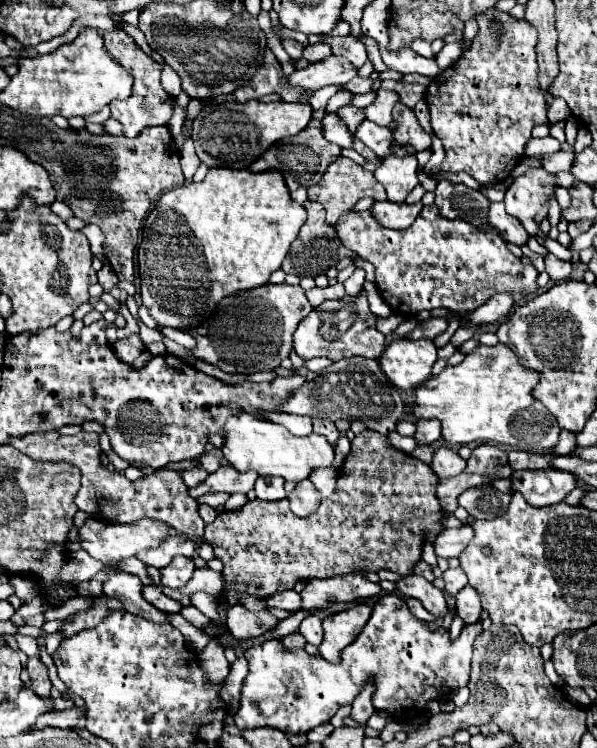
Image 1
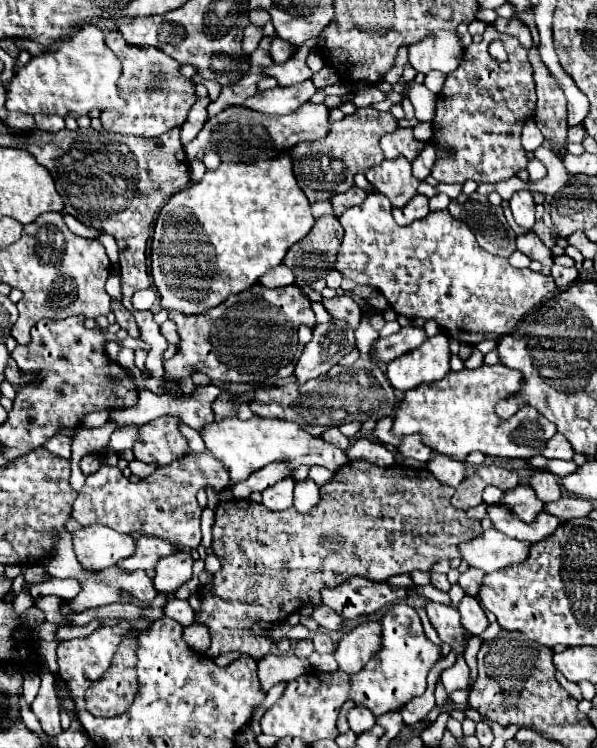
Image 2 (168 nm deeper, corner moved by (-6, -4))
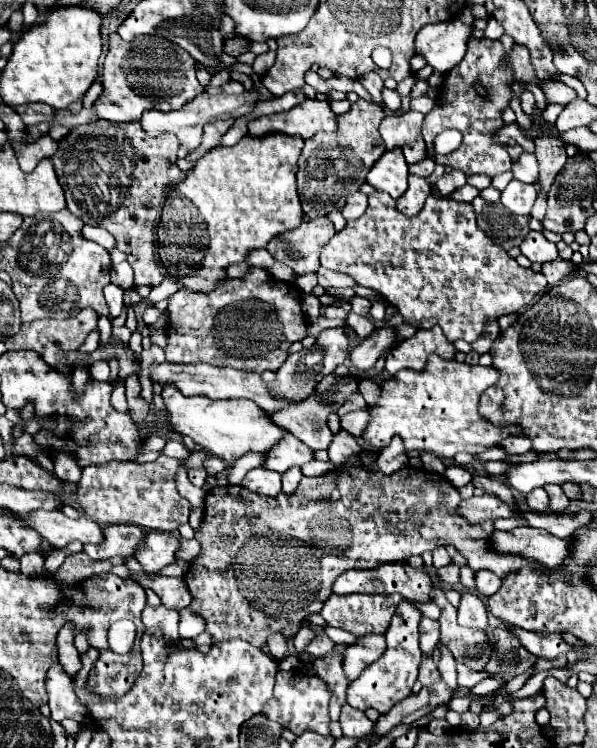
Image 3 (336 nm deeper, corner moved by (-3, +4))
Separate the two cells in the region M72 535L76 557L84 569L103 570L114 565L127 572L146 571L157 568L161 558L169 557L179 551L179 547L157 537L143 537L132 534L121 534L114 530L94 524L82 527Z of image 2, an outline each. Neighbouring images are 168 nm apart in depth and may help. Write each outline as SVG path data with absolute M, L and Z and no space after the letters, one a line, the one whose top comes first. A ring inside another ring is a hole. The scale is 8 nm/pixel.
M94 524L82 527L72 535L76 557L84 569L103 570L117 565L137 549L137 536L121 534Z
M137 536L137 549L130 557L118 561L119 569L127 572L146 571L157 568L161 558L179 551L179 547L157 537Z

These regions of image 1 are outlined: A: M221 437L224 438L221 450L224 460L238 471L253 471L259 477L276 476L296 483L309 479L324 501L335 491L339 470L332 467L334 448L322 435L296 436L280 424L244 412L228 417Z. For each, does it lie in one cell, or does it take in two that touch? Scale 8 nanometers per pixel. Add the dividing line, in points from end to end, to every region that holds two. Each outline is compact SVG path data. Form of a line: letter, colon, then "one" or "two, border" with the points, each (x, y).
A: two, border (331, 466), (315, 467), (310, 472), (309, 478)

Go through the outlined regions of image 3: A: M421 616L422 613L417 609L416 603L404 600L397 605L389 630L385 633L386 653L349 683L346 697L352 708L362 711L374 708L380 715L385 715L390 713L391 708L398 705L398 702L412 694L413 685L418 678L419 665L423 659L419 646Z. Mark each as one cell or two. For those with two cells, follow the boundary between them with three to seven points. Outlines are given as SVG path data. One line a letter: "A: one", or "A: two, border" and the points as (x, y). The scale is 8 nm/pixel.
A: one

